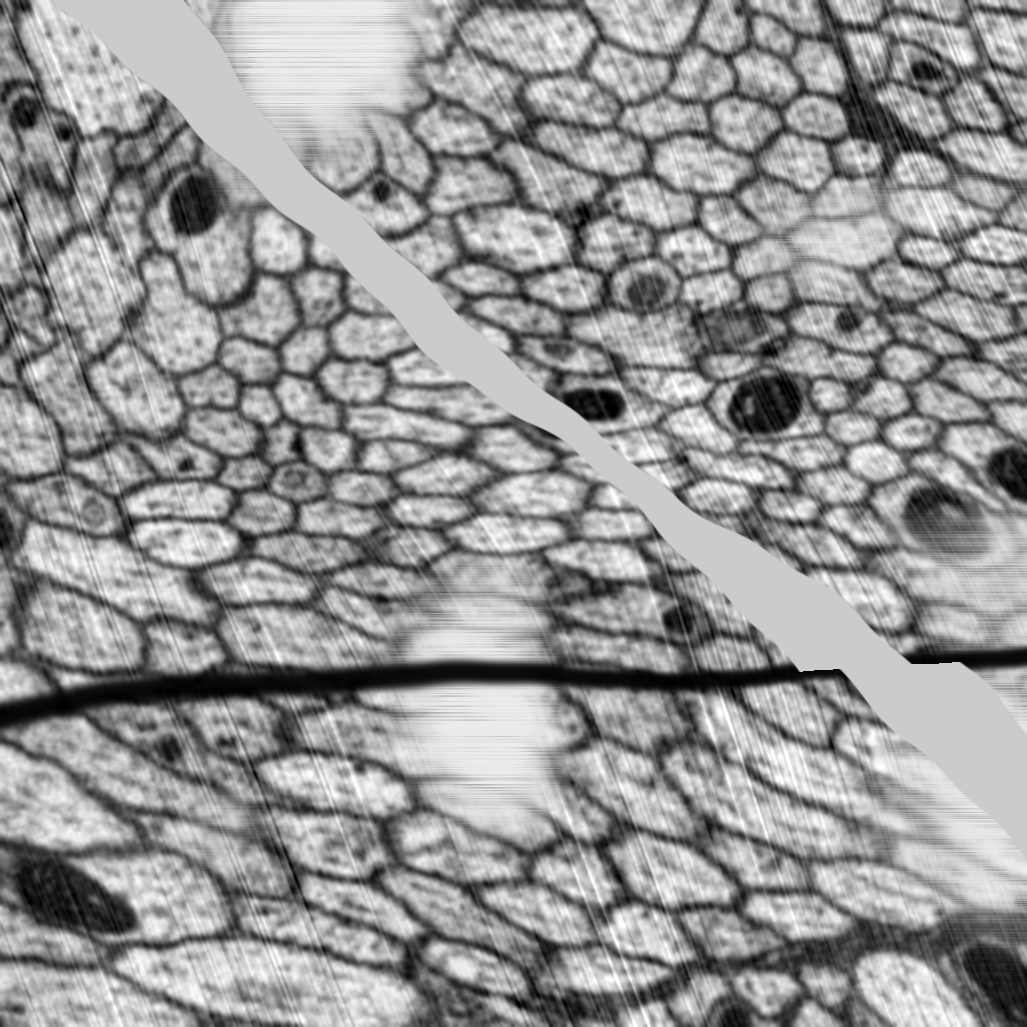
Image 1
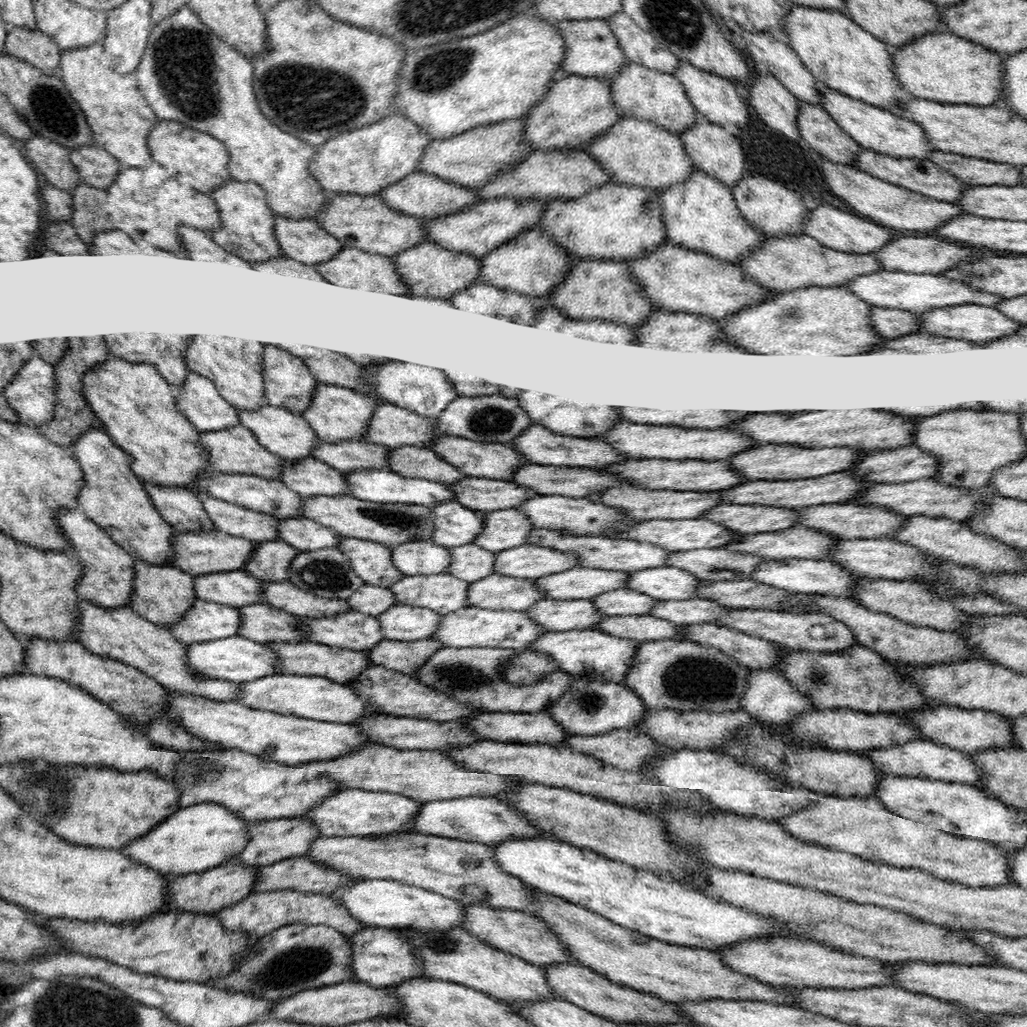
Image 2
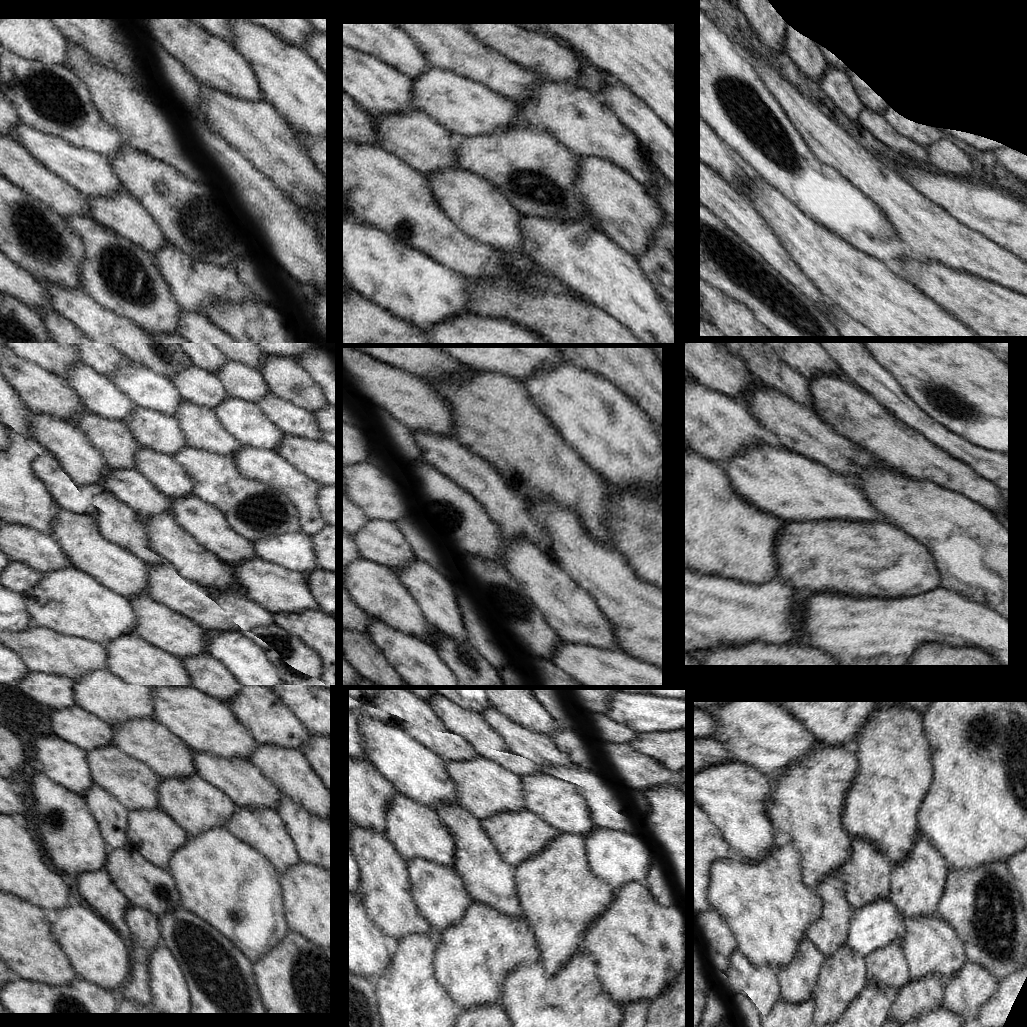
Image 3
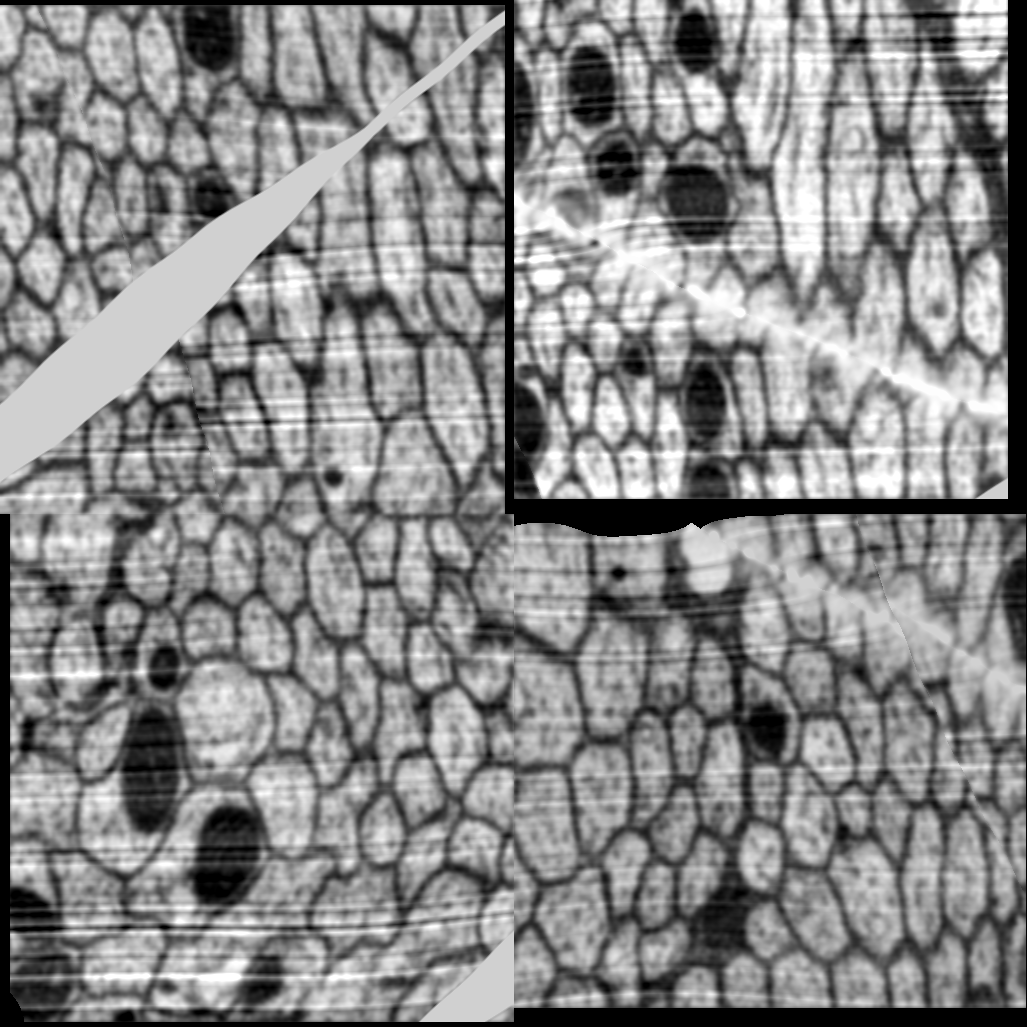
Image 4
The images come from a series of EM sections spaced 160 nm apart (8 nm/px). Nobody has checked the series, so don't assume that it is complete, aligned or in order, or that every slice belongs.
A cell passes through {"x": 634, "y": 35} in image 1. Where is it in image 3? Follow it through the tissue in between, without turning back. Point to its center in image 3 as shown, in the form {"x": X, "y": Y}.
{"x": 227, "y": 884}

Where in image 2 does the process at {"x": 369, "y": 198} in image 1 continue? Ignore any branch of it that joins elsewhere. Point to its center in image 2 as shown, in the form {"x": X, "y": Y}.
{"x": 288, "y": 383}

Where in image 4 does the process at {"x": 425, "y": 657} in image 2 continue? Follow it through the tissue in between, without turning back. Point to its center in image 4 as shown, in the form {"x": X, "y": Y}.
{"x": 189, "y": 152}

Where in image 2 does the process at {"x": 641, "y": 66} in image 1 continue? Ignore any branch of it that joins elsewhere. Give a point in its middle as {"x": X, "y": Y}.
{"x": 479, "y": 155}

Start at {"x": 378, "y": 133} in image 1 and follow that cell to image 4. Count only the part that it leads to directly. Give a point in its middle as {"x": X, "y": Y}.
{"x": 425, "y": 853}

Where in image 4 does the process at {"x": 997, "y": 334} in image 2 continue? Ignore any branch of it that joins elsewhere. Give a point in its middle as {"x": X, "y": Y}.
{"x": 825, "y": 748}

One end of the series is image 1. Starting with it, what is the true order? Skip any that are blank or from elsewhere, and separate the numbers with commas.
1, 4, 3, 2

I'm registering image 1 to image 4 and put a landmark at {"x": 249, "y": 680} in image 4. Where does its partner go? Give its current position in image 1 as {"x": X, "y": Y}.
{"x": 699, "y": 56}

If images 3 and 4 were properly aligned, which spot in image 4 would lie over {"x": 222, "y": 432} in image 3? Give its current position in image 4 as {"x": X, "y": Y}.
{"x": 551, "y": 314}

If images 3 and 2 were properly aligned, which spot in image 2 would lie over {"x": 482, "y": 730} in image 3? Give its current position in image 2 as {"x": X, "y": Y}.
{"x": 302, "y": 451}

